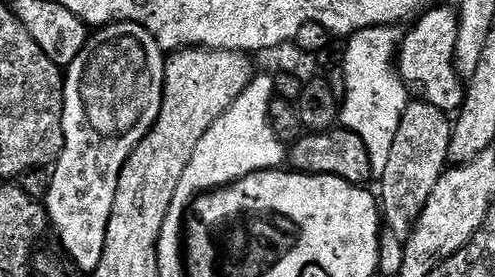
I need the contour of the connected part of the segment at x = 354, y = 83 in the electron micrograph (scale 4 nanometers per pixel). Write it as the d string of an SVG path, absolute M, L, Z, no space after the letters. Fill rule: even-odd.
M379 25L369 29L358 29L347 38L344 49L344 74L346 87L344 99L340 106L339 124L350 130L362 143L366 143L366 152L370 155L370 167L373 178L379 179L386 171L386 163L390 163L390 150L394 147L394 135L398 135L398 123L402 123L402 115L410 100L410 90L398 72L398 50L402 33L396 25Z

